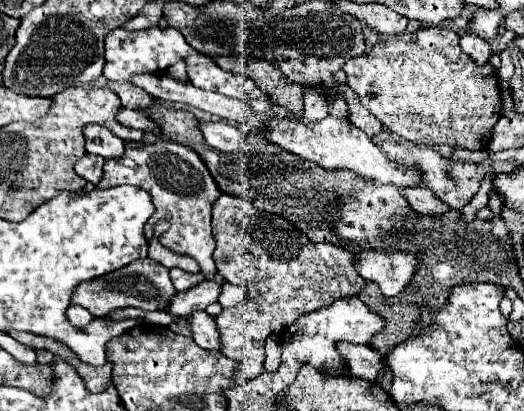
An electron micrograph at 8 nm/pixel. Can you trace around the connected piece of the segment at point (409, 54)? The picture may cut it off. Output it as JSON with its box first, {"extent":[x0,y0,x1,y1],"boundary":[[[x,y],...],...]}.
{"extent":[343,28,501,150],"boundary":[[[421,28],[413,34],[379,42],[369,54],[347,60],[343,70],[349,88],[357,92],[361,104],[393,134],[417,146],[437,148],[449,144],[467,150],[485,150],[501,114],[497,70],[493,66],[473,66],[473,60],[459,46],[459,34],[449,28]]]}

